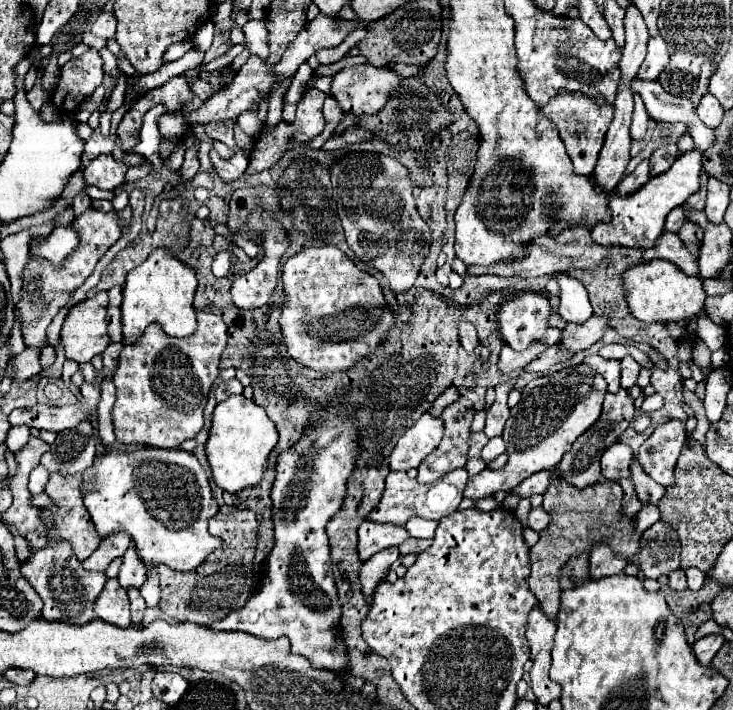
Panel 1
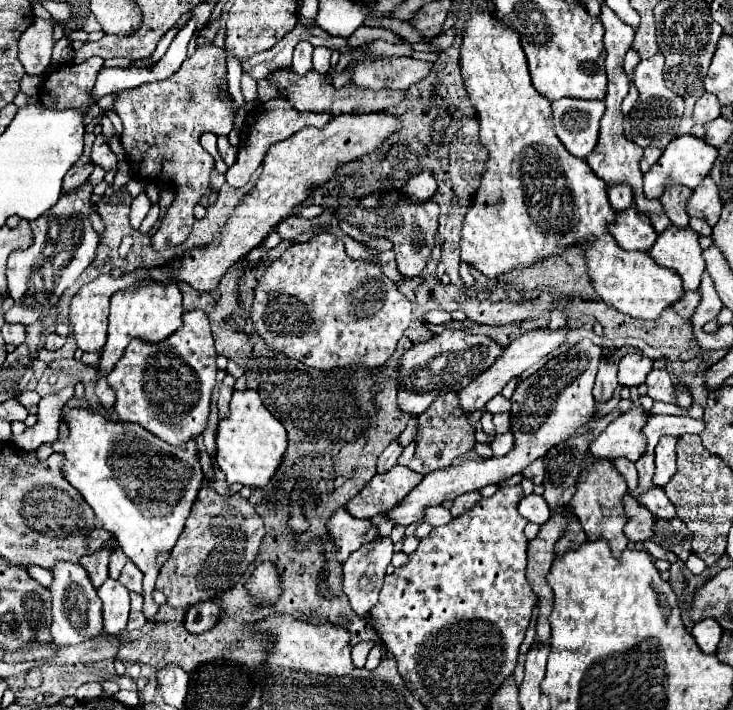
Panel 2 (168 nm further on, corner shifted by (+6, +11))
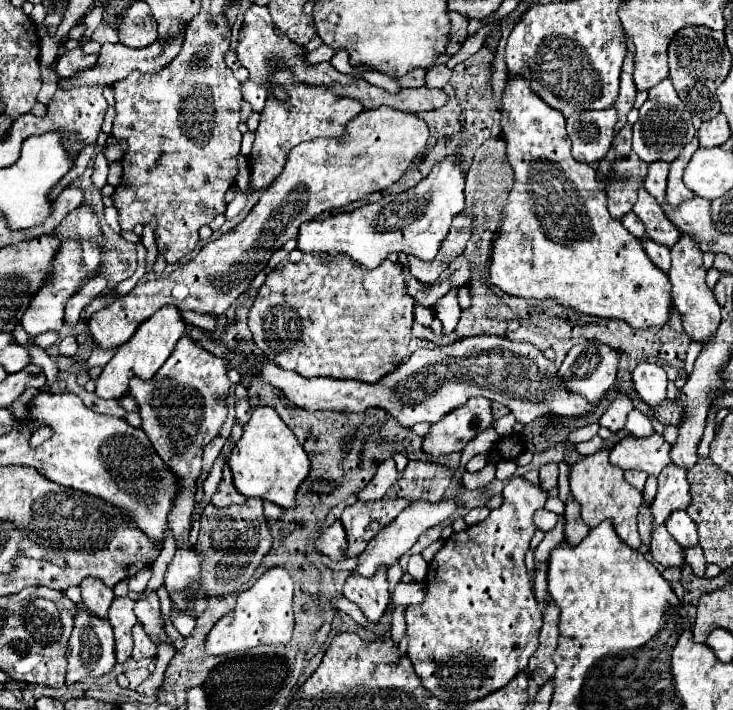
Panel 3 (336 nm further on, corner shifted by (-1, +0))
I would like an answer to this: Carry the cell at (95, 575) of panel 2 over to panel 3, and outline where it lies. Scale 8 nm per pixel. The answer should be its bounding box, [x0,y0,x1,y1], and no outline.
[80,579,114,617]

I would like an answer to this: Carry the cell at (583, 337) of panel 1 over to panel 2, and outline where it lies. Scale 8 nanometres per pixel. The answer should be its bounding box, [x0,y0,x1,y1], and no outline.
[459,328,569,414]

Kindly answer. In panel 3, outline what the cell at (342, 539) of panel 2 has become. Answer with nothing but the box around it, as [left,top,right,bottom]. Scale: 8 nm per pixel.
[314,521,346,561]

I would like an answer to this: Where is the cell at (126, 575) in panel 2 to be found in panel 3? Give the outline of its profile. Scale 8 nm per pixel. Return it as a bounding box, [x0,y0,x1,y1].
[136,591,168,643]

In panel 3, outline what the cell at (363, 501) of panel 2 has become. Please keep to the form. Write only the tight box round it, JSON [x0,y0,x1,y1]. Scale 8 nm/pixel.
[342,497,408,557]

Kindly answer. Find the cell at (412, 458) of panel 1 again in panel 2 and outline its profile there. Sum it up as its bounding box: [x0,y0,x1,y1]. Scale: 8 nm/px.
[377,440,403,474]

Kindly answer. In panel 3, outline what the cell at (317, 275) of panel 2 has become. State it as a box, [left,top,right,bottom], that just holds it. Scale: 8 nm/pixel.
[248,253,414,383]

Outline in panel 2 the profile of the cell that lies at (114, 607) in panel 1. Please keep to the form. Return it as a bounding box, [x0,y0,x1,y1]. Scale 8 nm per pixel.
[97,578,129,636]

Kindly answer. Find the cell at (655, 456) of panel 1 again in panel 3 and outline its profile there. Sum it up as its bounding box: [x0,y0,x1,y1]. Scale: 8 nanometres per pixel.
[652,463,690,525]

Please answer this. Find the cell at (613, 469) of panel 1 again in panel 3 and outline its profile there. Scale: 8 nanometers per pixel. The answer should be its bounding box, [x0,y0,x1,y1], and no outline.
[610,435,670,477]

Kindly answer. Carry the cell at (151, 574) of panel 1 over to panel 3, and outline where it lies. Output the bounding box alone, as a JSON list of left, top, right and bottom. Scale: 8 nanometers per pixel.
[170,609,194,635]

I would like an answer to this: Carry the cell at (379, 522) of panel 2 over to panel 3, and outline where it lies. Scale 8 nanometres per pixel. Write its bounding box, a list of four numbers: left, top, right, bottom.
[322,556,358,572]

